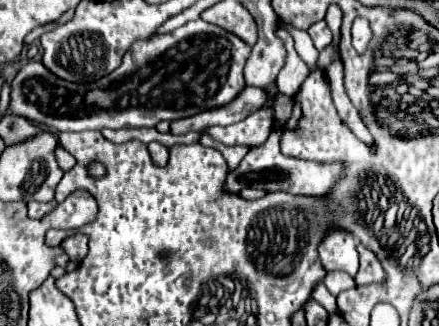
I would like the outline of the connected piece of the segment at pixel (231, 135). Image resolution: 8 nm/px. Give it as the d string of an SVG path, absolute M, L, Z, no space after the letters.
M265 87L263 91L267 93L267 103L257 113L249 115L247 119L243 119L241 123L232 127L209 127L205 133L225 145L247 145L247 147L261 145L271 133L271 125L275 121L273 99L279 95L277 87Z

